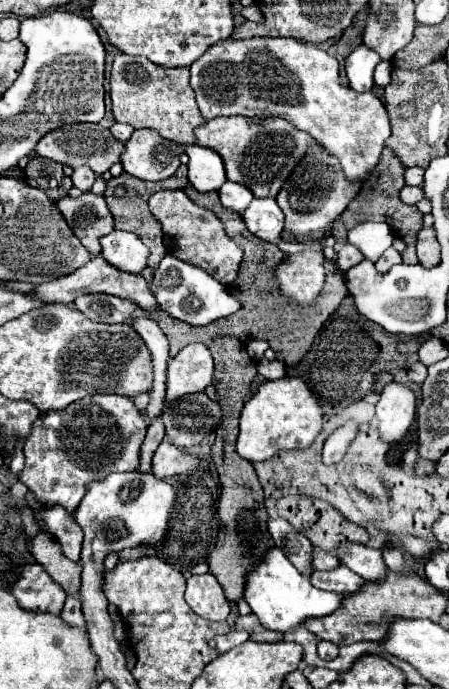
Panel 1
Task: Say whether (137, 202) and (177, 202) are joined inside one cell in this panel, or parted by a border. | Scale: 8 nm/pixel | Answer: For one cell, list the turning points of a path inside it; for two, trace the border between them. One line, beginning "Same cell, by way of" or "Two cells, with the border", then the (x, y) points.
Two cells, with the border (168, 253), (164, 244), (161, 222), (151, 213), (148, 200), (153, 193), (158, 193), (162, 190), (181, 189)

